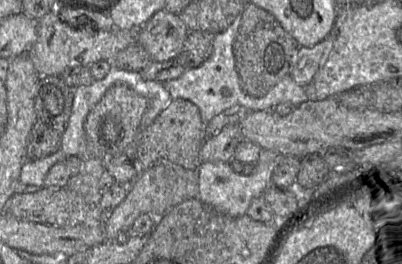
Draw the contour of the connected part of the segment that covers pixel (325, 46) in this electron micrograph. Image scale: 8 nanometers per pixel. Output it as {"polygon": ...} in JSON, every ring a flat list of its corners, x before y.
{"polygon":[[336,27,324,40,312,47,299,47,296,63,290,74,301,87,309,85,332,50,336,37]]}

